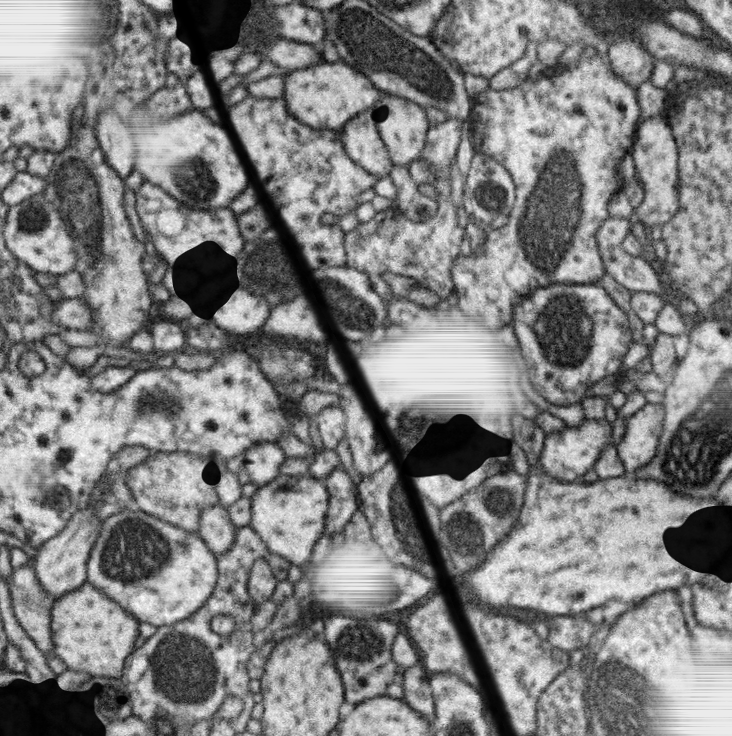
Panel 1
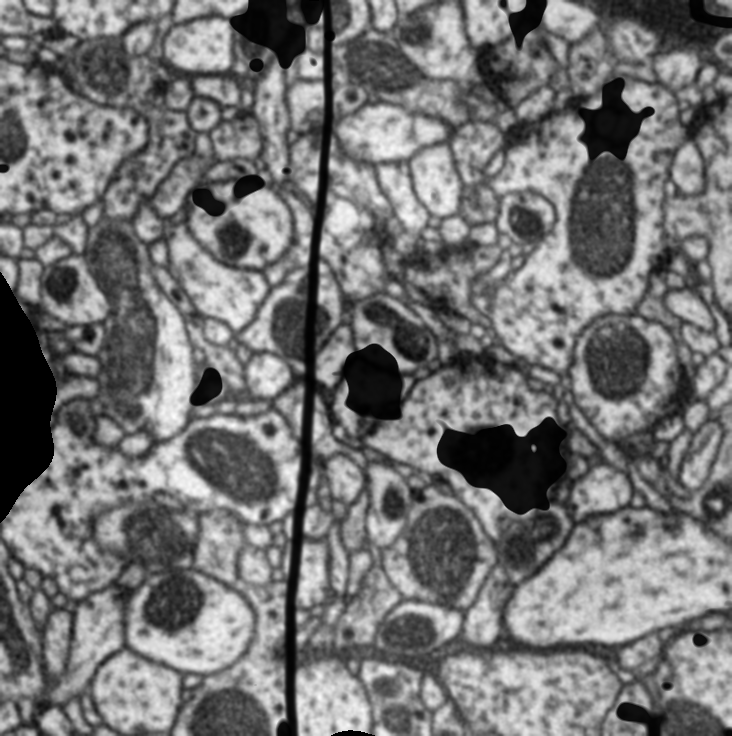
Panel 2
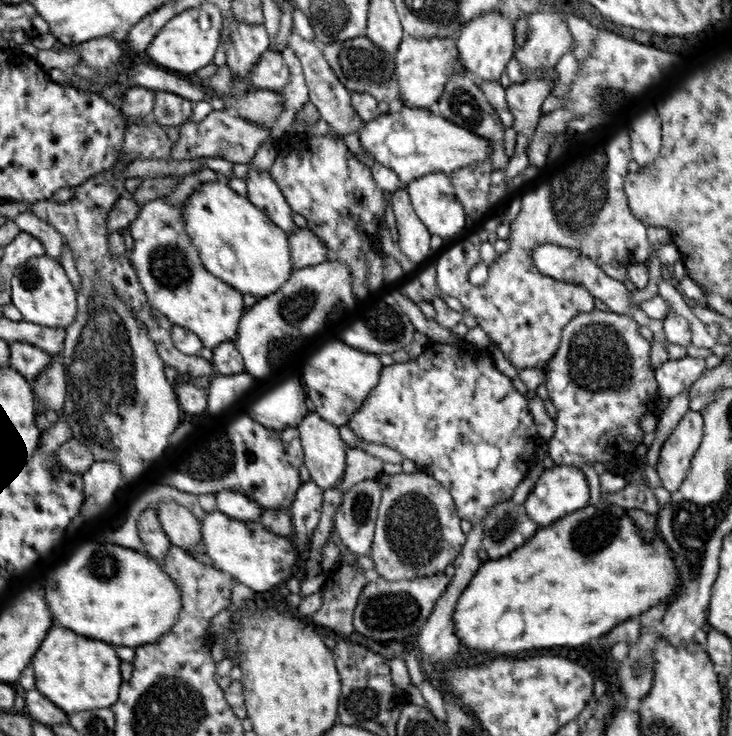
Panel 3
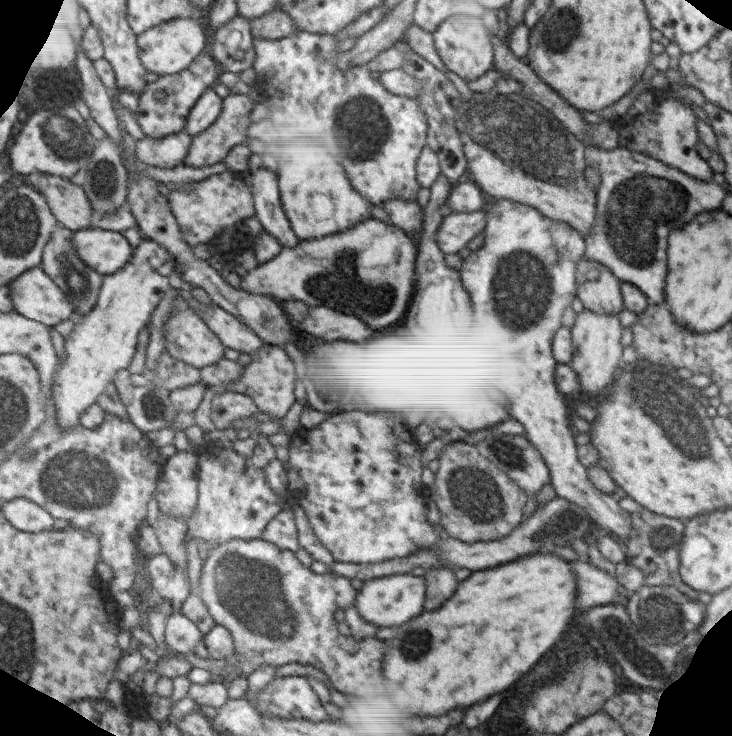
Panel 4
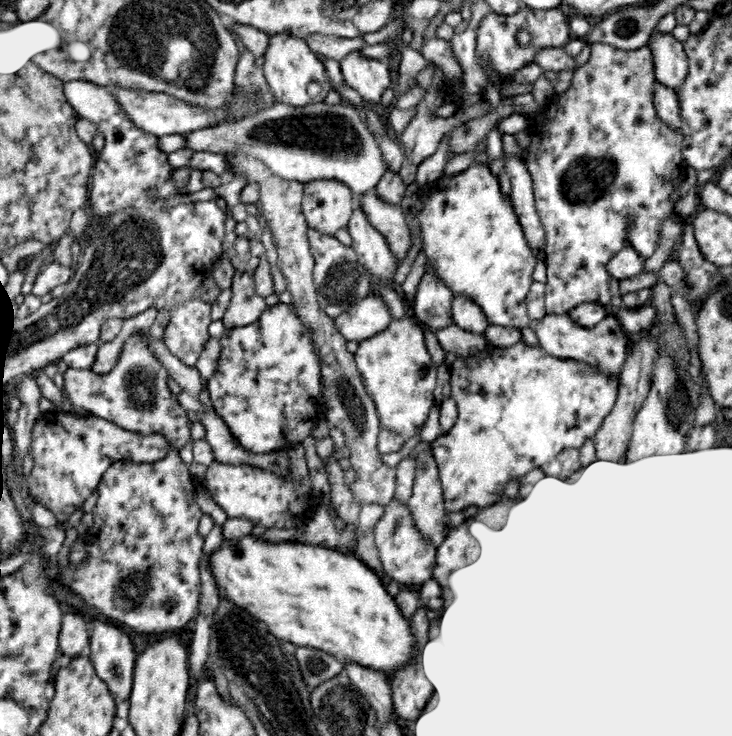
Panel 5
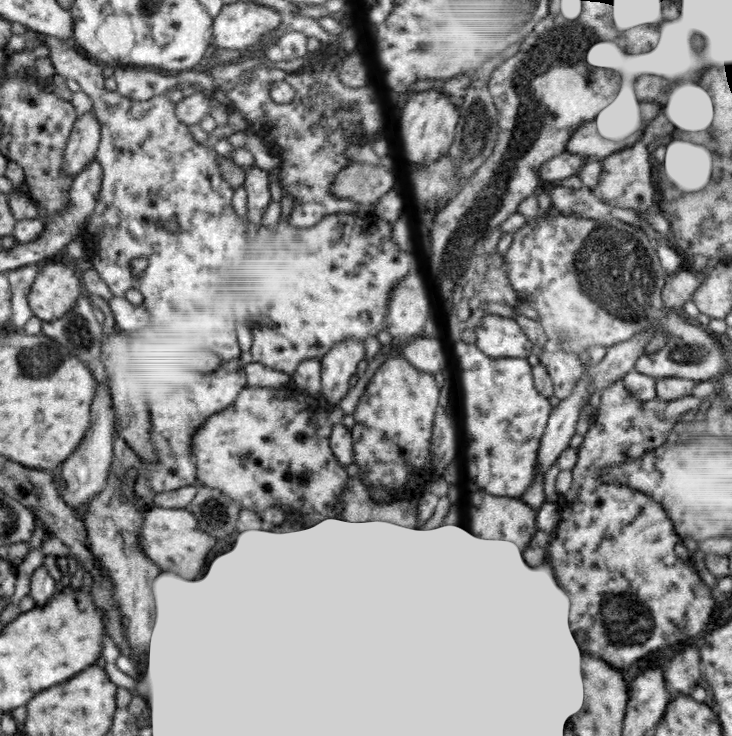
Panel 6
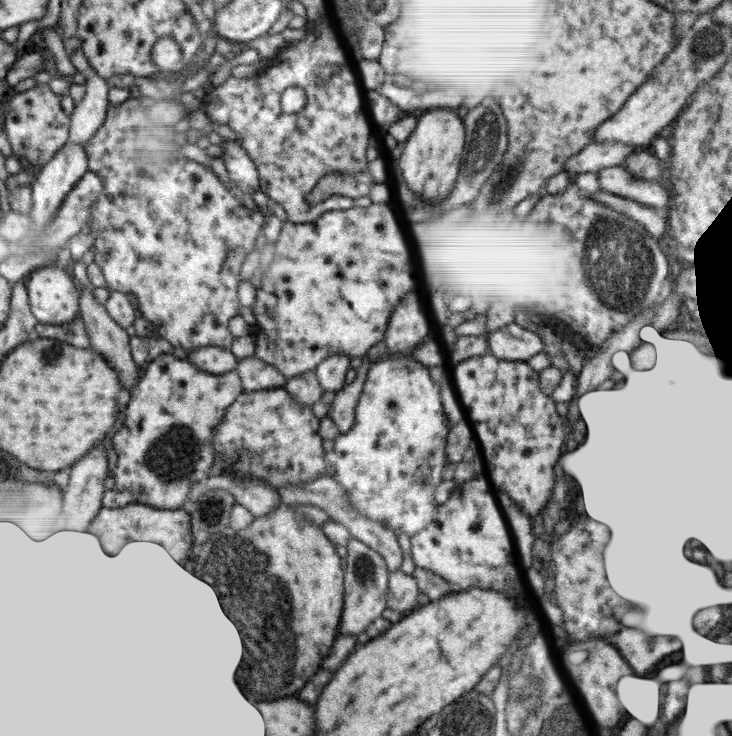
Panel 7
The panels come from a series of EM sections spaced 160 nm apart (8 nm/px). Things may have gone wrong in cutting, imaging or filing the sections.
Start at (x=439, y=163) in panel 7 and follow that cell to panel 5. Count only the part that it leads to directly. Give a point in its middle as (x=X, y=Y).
(x=297, y=77)

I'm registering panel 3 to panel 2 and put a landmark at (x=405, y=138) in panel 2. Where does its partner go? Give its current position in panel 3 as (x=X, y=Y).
(x=405, y=149)

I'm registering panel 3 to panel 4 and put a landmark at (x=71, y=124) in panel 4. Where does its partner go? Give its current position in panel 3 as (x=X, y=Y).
(x=313, y=0)

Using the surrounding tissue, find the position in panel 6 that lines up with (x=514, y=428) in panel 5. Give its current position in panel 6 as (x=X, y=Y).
(x=272, y=471)

